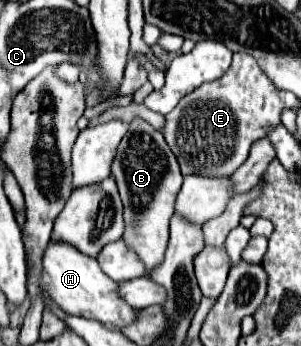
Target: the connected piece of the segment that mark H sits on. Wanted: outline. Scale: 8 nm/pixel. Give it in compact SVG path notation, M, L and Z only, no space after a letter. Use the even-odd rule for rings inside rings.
M58 241L48 243L42 255L42 275L40 275L38 285L42 293L48 295L68 315L96 319L102 325L116 327L116 329L122 329L128 323L132 323L132 319L136 319L136 309L128 307L116 295L118 283L112 281L108 275L104 275L104 271L100 269L94 257L80 253L70 243L58 243Z

